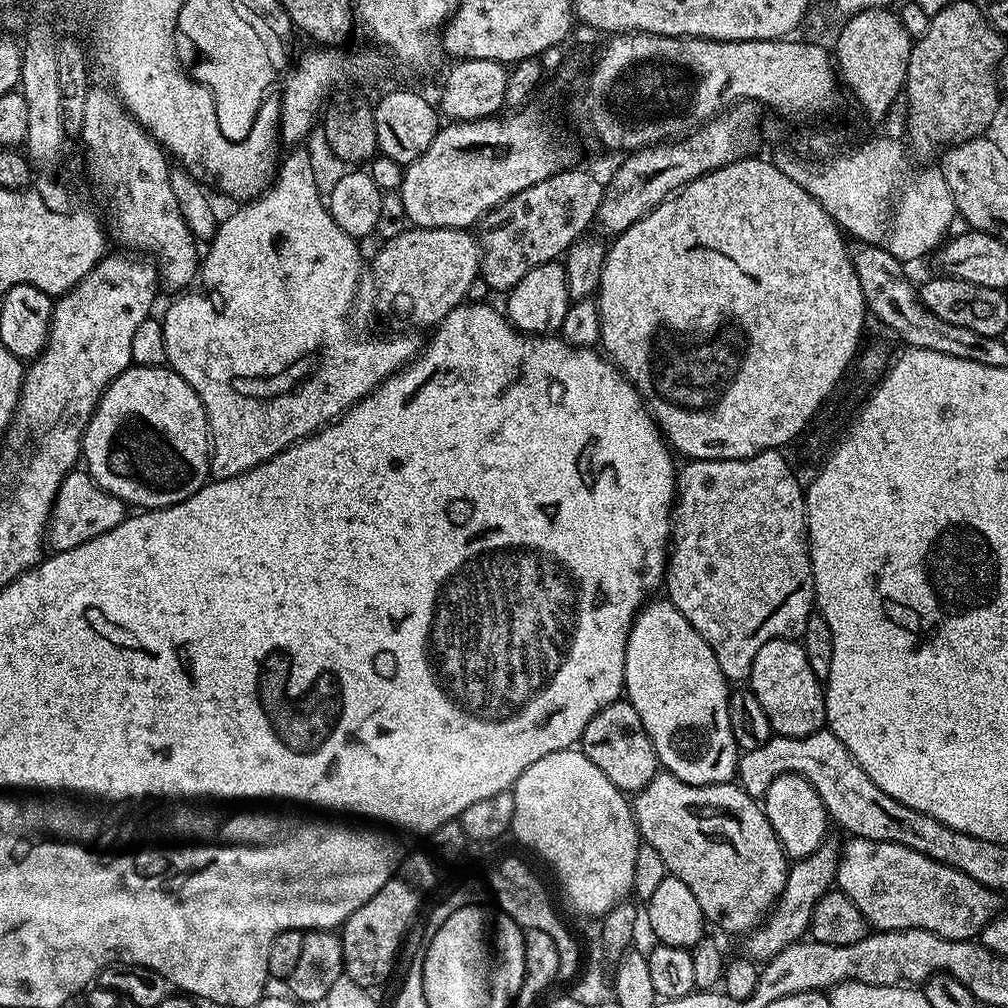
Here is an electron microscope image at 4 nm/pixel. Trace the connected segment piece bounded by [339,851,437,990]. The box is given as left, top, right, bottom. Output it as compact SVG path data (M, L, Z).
M409 851L386 886L382 886L382 890L378 890L378 894L374 894L366 906L358 906L358 910L354 910L354 914L350 914L348 921L342 925L339 938L345 973L364 988L375 989L375 984L382 983L391 974L396 964L396 951L404 940L404 931L411 926L424 895L436 884L437 865L433 857L425 852Z

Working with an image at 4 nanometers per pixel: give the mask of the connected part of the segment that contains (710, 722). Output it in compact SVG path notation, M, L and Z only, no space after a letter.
M667 598L654 600L645 603L644 607L636 613L636 620L632 623L632 629L626 642L626 662L624 663L626 699L629 704L634 706L634 710L638 710L638 718L642 718L642 726L646 726L646 734L650 734L650 742L654 746L659 767L663 771L682 778L682 782L687 784L726 784L735 781L742 753L740 747L736 745L734 730L730 726L730 710L728 709L730 682L722 674L722 666L718 666L718 658L714 658L714 650L710 650L706 638L702 638L702 634L698 634L698 630L694 630L694 626L690 626L690 622L686 622L686 618L674 607L671 600Z

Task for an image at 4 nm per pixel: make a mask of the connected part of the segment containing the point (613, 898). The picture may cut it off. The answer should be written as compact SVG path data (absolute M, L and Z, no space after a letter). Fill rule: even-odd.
M575 747L563 748L554 754L546 754L546 758L538 758L538 762L531 764L517 778L511 791L514 794L514 818L510 829L511 835L513 837L516 835L526 847L533 848L556 871L556 876L560 879L565 894L572 899L572 904L578 911L585 912L588 916L596 916L595 918L603 918L610 909L625 903L633 895L634 862L638 858L638 850L642 841L629 797L621 792L618 786L614 786L614 782L610 782L610 778L606 778L606 774L602 774L602 770L598 770L598 766L594 766L594 762L590 762L590 758L586 758L583 750L577 750Z

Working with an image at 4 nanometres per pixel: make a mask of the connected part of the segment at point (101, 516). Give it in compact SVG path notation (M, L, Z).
M73 470L58 486L58 494L52 503L52 513L48 519L47 547L52 552L74 550L74 546L85 544L90 542L90 538L98 538L98 534L114 530L114 526L125 519L126 505L123 500L102 490L102 486L94 483L87 471Z

